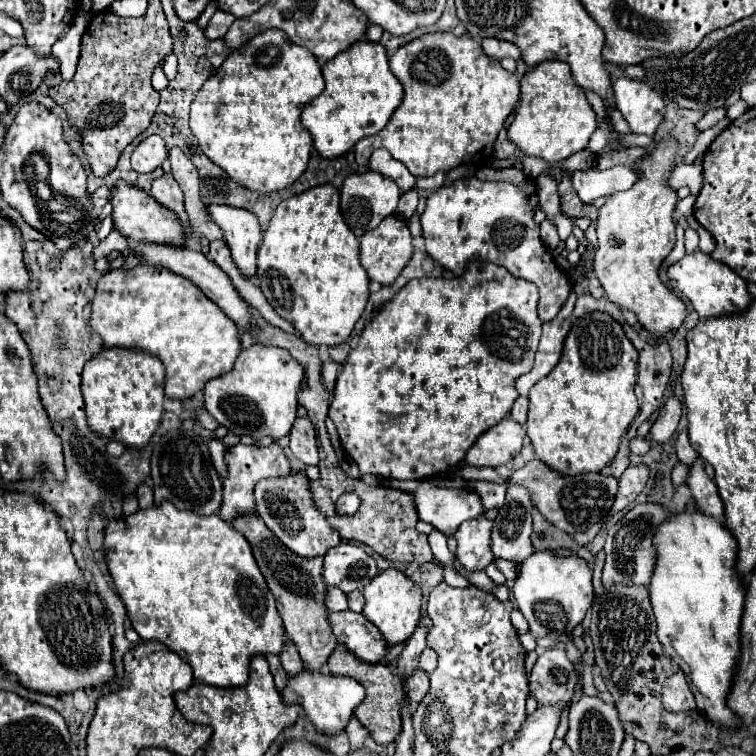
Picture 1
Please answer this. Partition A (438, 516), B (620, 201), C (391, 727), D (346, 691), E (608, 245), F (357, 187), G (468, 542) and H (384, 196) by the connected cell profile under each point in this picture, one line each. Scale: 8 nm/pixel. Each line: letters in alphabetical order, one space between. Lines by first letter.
A
B E
C
D
F H
G

